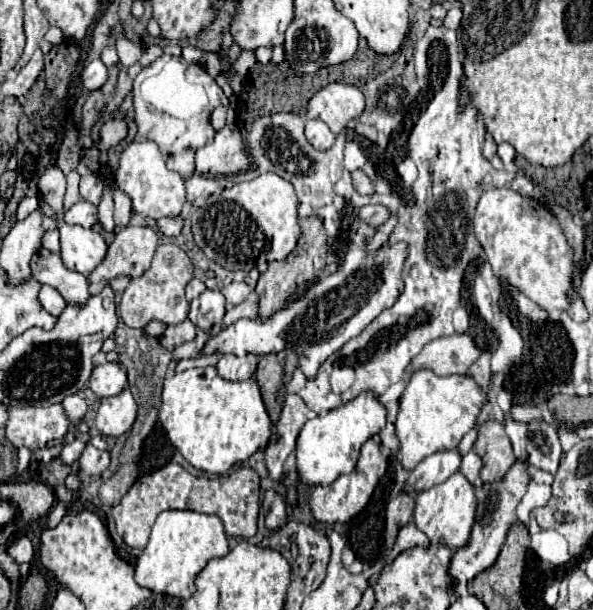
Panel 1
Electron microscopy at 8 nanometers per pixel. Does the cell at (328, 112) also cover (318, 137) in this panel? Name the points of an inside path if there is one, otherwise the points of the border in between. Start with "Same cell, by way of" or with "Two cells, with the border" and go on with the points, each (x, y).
Two cells, with the border (305, 119), (322, 120), (323, 122), (325, 122), (327, 126), (329, 126), (331, 132), (333, 132), (333, 134), (336, 134), (337, 136)

